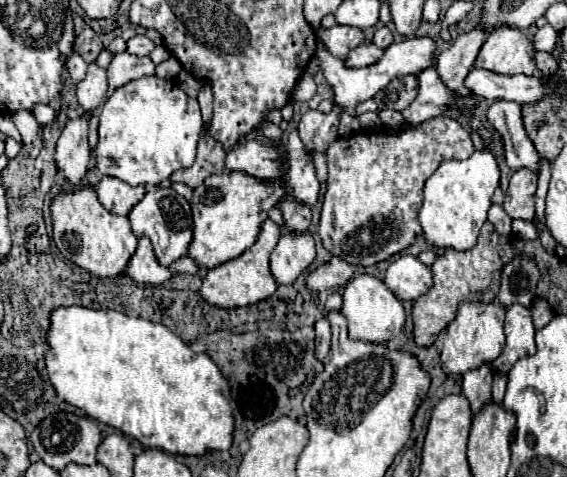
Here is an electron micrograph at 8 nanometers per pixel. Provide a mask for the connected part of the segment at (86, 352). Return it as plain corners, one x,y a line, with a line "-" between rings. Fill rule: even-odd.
59,306
49,316
47,346
49,346
49,350
45,350
45,366
47,366
47,374
49,374
49,380
51,380
57,396
61,400
65,400
67,404
83,410
89,418
121,430
125,436
139,440
145,448
159,448
169,454
199,456
207,450
227,450
231,446
231,442
233,442
233,414
231,414
231,406
229,406
229,386
227,386
223,374
219,372
215,362
207,354
193,352
177,334
173,334
163,324
155,324
145,318
127,316
117,310
103,310
103,308
95,310
95,308
85,308
85,306

